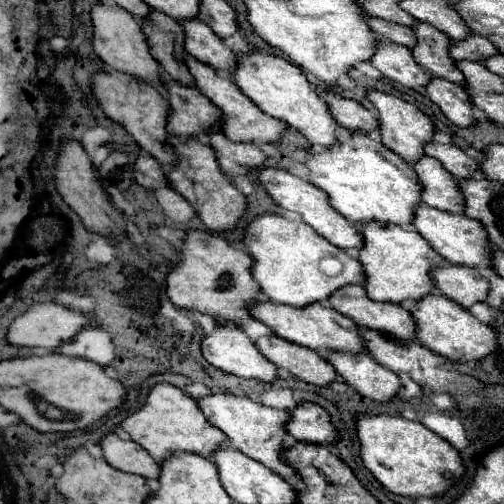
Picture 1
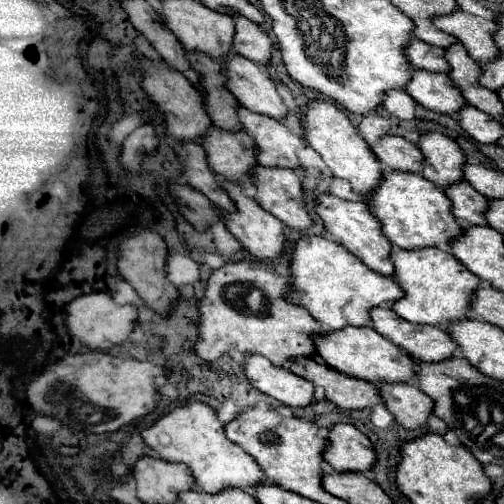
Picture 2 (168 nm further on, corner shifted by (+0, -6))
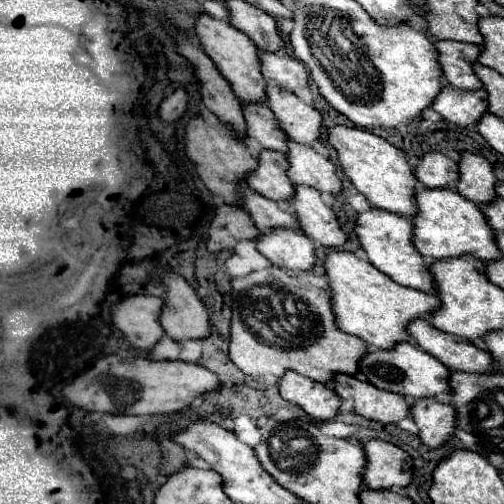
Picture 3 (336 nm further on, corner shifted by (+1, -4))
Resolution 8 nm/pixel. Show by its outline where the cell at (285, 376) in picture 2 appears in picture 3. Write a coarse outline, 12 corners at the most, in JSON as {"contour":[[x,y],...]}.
{"contour":[[295,371],[277,389],[315,419],[331,419],[339,397],[329,385]]}

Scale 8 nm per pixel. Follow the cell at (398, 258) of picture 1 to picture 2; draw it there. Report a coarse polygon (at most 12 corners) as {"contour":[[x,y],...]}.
{"contour":[[392,249],[410,323],[470,319],[480,277],[452,253]]}

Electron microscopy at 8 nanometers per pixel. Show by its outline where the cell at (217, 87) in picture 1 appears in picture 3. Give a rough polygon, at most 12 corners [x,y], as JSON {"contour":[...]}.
{"contour":[[287,139],[287,177],[329,195],[341,191],[335,165]]}

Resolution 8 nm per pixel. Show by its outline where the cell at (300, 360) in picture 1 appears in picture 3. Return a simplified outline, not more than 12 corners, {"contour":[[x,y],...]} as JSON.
{"contour":[[339,373],[331,387],[355,413],[379,423],[409,415],[405,397]]}

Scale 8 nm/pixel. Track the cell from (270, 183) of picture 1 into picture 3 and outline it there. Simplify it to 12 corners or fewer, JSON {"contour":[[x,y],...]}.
{"contour":[[361,211],[355,235],[395,283],[431,293],[411,221]]}

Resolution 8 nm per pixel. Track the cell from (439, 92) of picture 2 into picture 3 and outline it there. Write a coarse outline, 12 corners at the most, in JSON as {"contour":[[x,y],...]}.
{"contour":[[445,85],[431,109],[455,125],[475,125],[487,111],[483,89]]}

